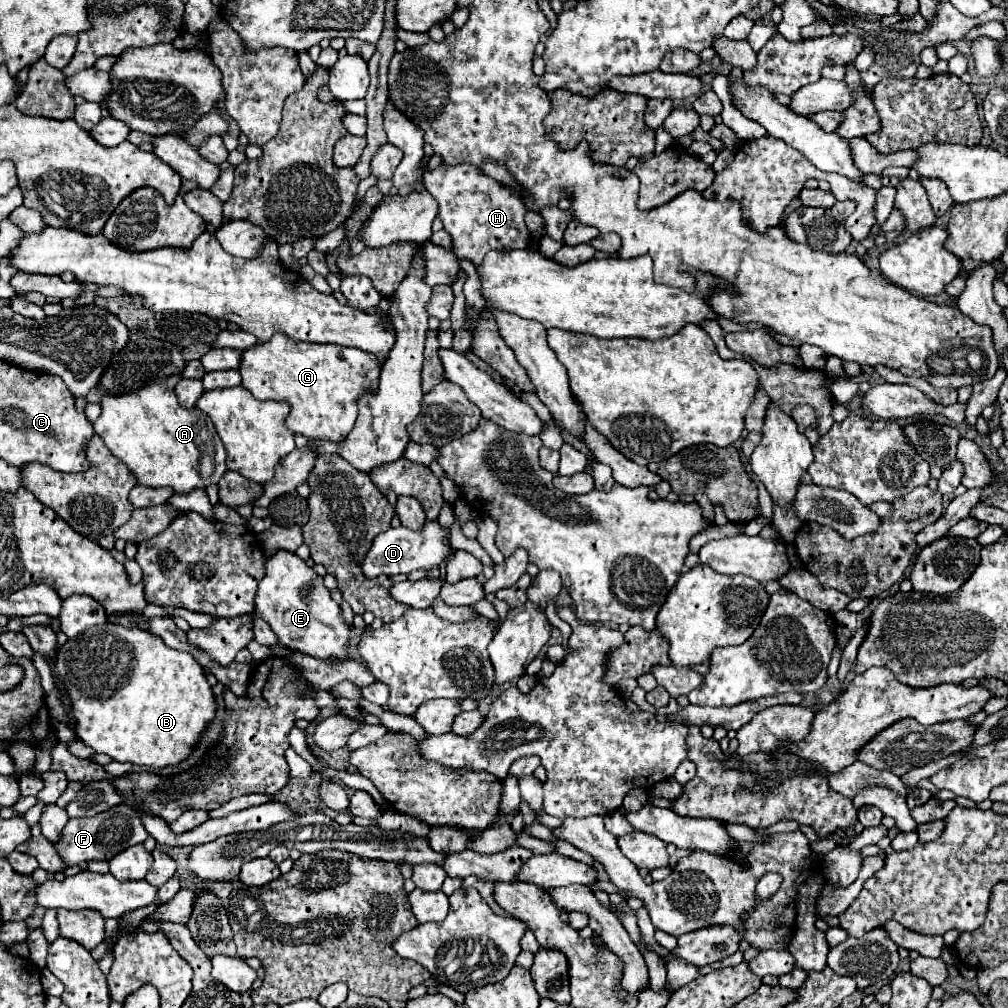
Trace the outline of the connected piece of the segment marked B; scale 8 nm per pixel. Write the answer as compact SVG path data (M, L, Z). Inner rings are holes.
M107 622L99 634L79 634L59 648L55 672L73 700L77 738L81 738L95 752L107 754L117 762L153 768L177 766L189 758L207 724L215 718L217 702L203 668L189 652L167 648L159 636L145 630L129 630Z

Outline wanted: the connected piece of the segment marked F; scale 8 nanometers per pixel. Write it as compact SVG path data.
M125 804L113 806L107 812L101 812L91 818L71 818L67 826L63 828L61 840L57 842L57 852L65 860L65 864L75 866L81 862L91 862L91 860L111 860L119 852L127 850L129 846L143 844L147 838L147 830L141 824L139 814L133 808L127 808Z

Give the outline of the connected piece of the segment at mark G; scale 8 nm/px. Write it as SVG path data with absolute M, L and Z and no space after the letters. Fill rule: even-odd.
M283 334L243 352L239 372L243 386L257 400L277 400L291 406L287 428L309 440L343 442L355 424L359 396L375 392L381 364L375 356L333 344L295 344Z

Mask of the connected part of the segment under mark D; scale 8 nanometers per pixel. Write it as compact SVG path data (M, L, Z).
M427 520L423 528L411 530L411 528L389 528L383 534L379 534L373 540L371 550L367 552L365 562L361 564L367 578L375 578L379 574L409 574L413 570L431 570L441 566L441 562L451 554L451 542L449 542L449 530L441 528L437 520Z

